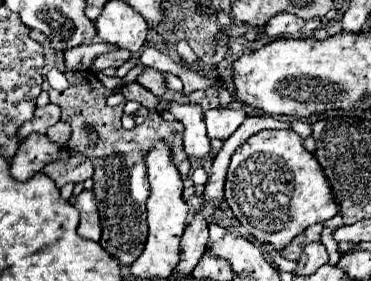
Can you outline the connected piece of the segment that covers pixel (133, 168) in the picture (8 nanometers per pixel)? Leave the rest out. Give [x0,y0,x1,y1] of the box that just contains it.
[30,30,189,265]

